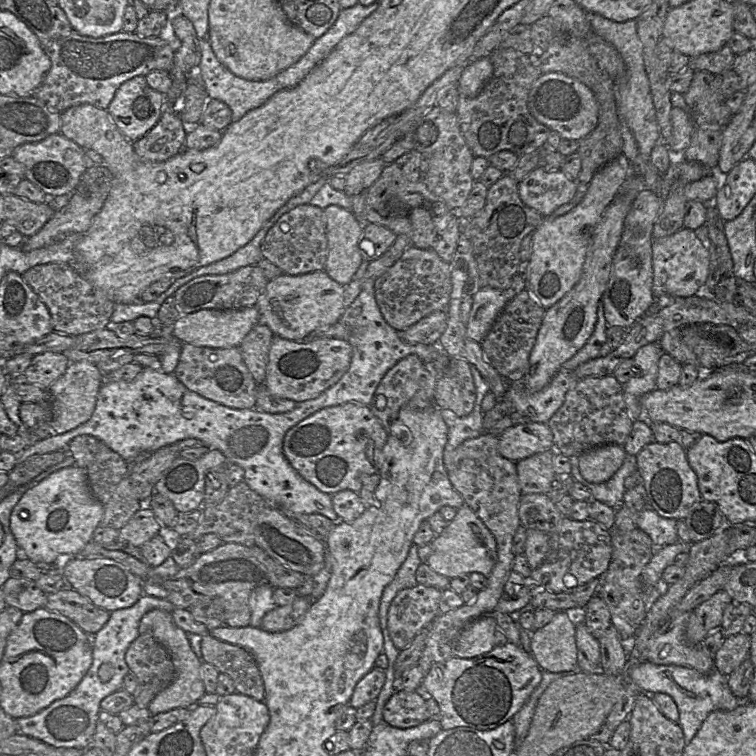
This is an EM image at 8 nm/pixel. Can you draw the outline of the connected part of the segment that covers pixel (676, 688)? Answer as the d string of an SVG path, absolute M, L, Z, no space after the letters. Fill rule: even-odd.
M627 660L627 669L622 675L635 688L650 695L669 695L679 711L678 724L683 730L686 744L691 742L707 716L716 710L733 710L748 702L748 699L735 697L728 685L728 676L713 670L709 674L675 665L656 665L645 661Z

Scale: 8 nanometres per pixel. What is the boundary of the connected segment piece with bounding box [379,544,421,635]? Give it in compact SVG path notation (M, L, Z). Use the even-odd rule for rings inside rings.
M413 544L393 580L384 588L379 607L379 622L383 635L389 635L387 627L388 610L393 598L400 590L413 588L418 584L416 571L420 563L418 546Z

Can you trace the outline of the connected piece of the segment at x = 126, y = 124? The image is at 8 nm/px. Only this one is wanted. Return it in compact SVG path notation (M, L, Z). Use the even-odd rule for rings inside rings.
M136 76L117 89L107 113L122 135L134 143L157 124L165 107L165 96L150 88L145 77Z

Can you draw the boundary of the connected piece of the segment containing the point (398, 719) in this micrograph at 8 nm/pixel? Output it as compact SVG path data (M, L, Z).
M395 691L383 709L384 721L395 728L408 729L429 720L426 695L421 691Z

